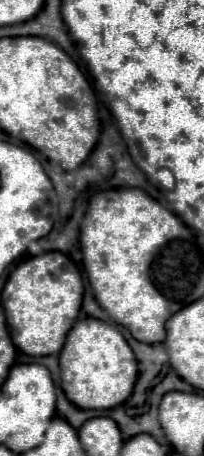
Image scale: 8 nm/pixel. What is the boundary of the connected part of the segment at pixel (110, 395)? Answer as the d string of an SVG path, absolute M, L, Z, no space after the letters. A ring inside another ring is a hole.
M82 318L72 326L58 362L60 386L66 398L82 410L108 410L126 402L138 376L136 356L120 330L96 318Z

